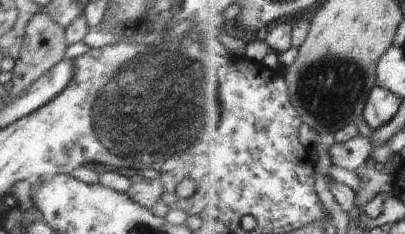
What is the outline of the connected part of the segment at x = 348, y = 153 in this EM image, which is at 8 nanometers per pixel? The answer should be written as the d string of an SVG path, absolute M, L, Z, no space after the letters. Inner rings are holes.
M362 135L348 142L336 142L330 148L332 163L358 172L359 168L366 167L372 158L374 150L372 136L367 138Z

